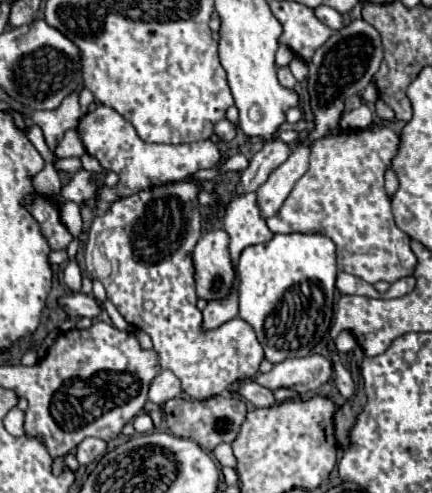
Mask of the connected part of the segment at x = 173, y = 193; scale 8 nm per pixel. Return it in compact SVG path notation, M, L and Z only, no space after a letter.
M179 181L139 191L131 197L115 201L107 213L93 219L85 261L89 275L103 283L107 297L113 301L123 319L137 325L137 329L143 329L153 339L153 347L161 355L161 367L171 369L181 379L181 387L189 397L207 399L225 391L235 379L257 375L259 363L263 361L263 349L253 333L253 327L241 317L227 321L223 331L201 331L201 311L195 307L195 267L191 257L201 237L197 193L199 189L193 181Z

